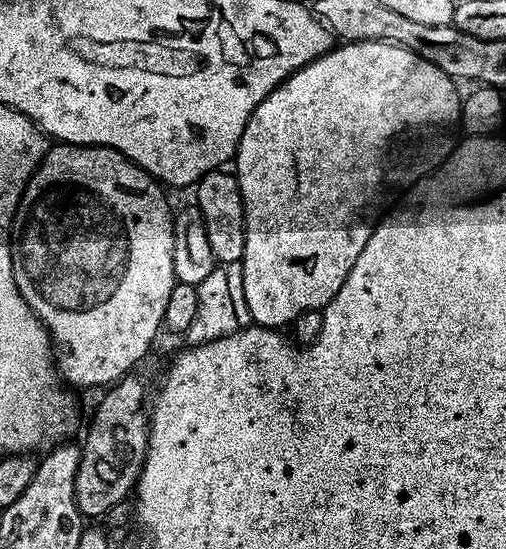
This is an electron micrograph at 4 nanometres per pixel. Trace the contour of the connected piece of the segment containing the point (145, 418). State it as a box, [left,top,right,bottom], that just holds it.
[75,375,151,519]

